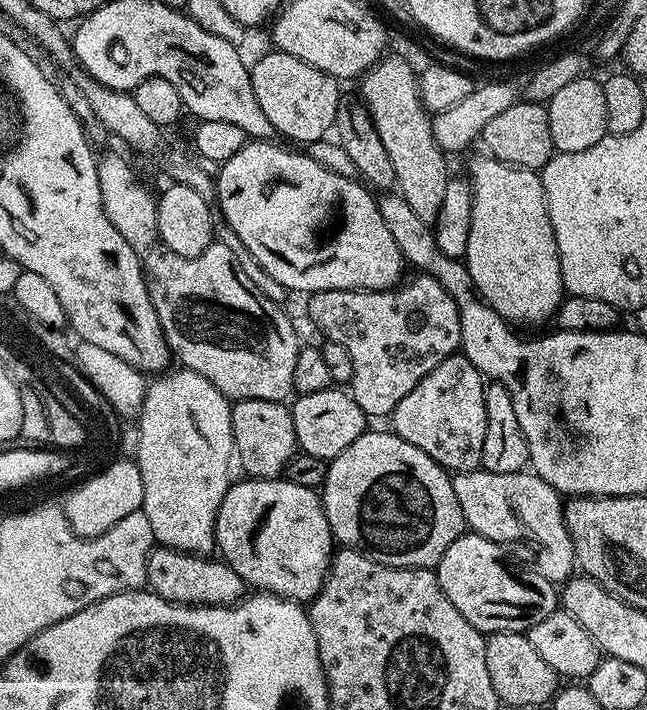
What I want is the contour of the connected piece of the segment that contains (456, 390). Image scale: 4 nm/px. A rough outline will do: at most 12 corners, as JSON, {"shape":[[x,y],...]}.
{"shape":[[447,356],[398,406],[391,431],[449,473],[475,472],[486,378]]}

